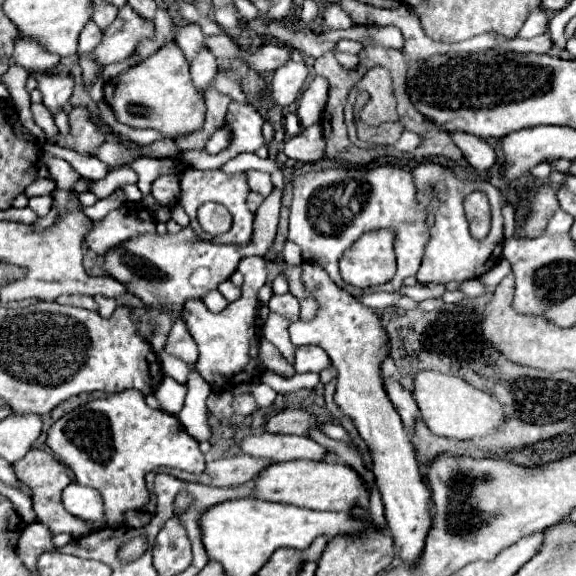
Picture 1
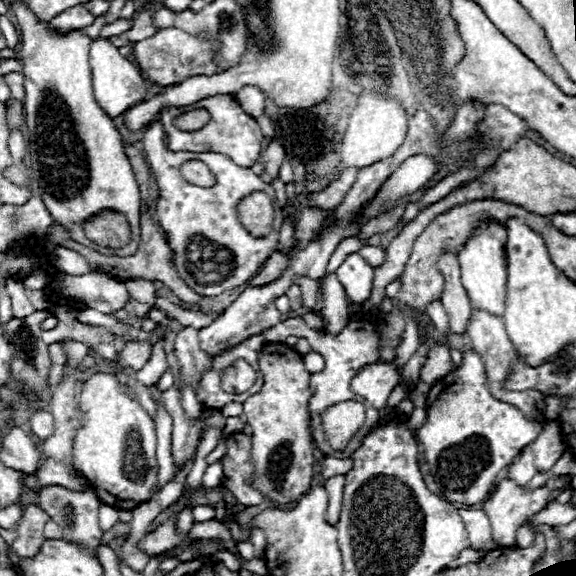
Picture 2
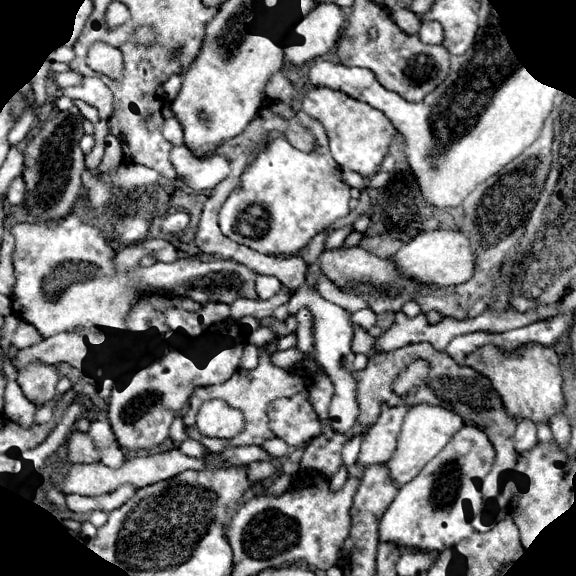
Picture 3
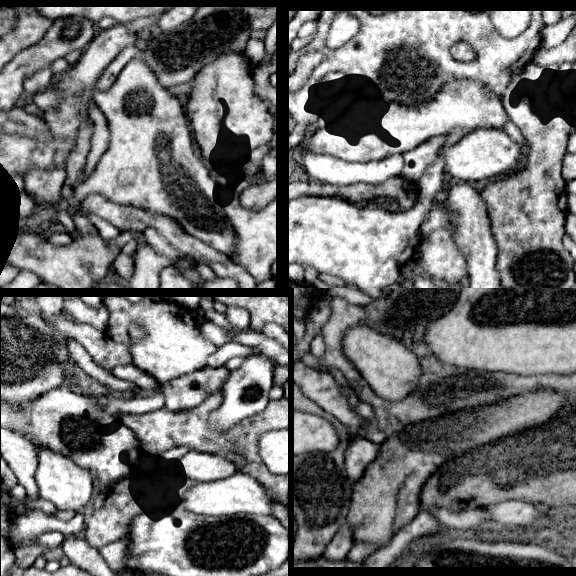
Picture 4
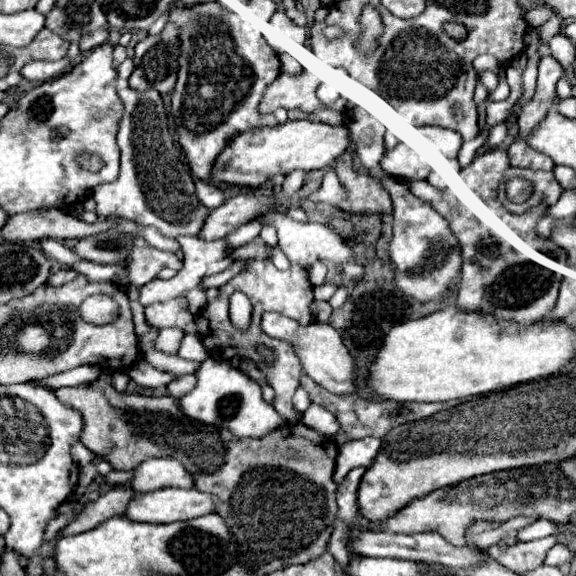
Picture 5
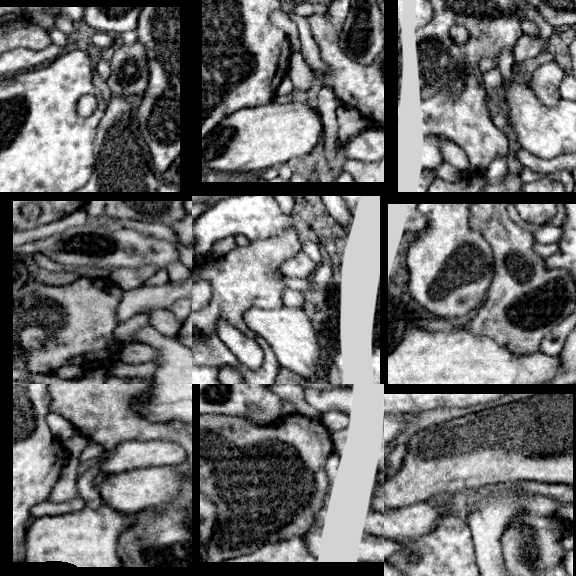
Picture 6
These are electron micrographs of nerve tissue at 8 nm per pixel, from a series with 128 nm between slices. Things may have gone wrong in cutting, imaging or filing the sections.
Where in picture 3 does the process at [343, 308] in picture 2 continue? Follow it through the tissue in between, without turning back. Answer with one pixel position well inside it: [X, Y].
[289, 358]

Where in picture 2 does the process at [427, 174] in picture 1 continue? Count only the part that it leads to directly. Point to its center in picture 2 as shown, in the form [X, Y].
[230, 130]

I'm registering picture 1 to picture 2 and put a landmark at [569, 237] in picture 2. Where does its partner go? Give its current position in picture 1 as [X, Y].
[295, 574]

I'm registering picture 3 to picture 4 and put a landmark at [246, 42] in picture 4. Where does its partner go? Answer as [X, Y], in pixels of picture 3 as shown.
[73, 152]

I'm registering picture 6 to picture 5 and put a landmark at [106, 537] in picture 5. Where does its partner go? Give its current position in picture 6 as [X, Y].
[98, 516]

